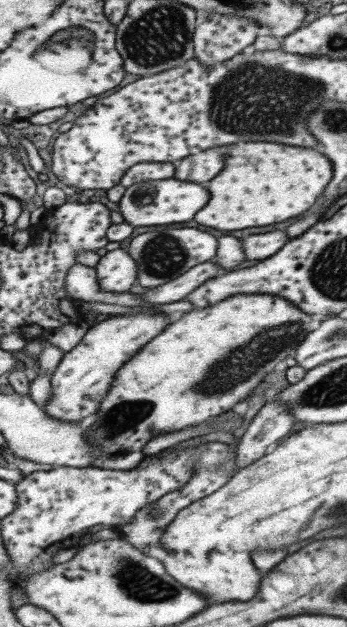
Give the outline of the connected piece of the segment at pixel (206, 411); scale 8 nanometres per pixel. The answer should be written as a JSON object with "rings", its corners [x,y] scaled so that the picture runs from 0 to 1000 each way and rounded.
{"rings":[[[674,469],[663,474],[585,494],[533,499],[527,507],[499,514],[499,520],[487,517],[452,539],[424,545],[401,565],[331,595],[311,627],[274,657],[274,670],[245,683],[259,710],[288,718],[285,727],[259,740],[265,745],[378,750],[415,730],[409,711],[435,695],[562,681],[660,656],[677,643],[706,638],[764,600],[813,584],[833,560],[885,536],[908,515],[905,506],[784,469]]]}

